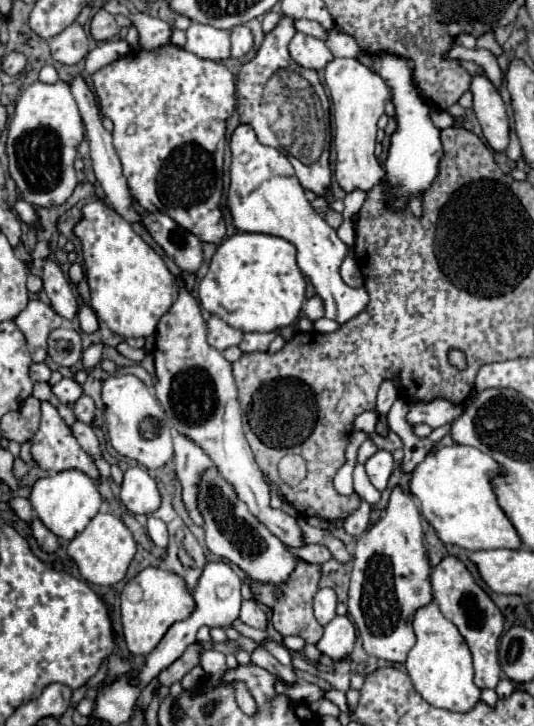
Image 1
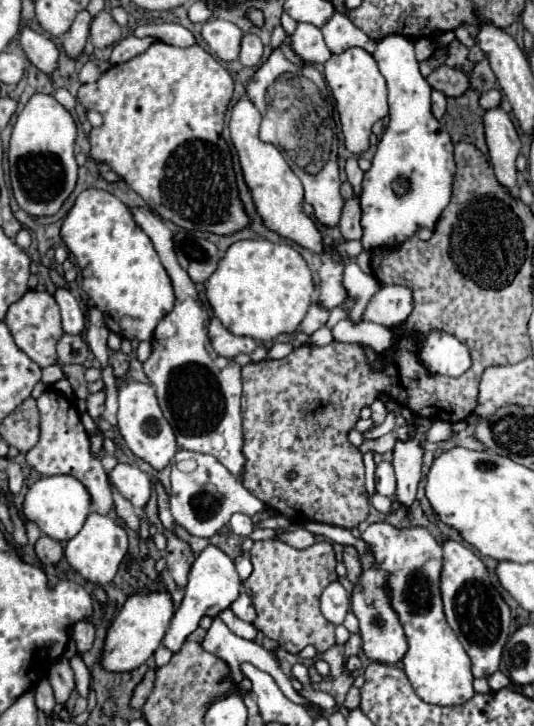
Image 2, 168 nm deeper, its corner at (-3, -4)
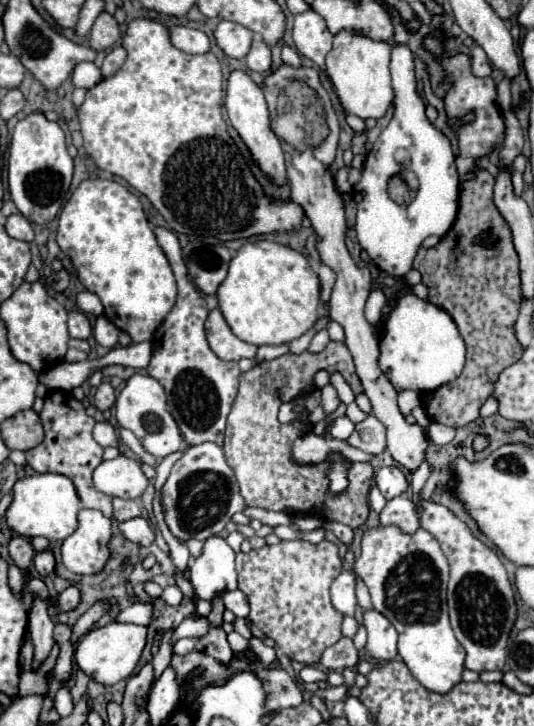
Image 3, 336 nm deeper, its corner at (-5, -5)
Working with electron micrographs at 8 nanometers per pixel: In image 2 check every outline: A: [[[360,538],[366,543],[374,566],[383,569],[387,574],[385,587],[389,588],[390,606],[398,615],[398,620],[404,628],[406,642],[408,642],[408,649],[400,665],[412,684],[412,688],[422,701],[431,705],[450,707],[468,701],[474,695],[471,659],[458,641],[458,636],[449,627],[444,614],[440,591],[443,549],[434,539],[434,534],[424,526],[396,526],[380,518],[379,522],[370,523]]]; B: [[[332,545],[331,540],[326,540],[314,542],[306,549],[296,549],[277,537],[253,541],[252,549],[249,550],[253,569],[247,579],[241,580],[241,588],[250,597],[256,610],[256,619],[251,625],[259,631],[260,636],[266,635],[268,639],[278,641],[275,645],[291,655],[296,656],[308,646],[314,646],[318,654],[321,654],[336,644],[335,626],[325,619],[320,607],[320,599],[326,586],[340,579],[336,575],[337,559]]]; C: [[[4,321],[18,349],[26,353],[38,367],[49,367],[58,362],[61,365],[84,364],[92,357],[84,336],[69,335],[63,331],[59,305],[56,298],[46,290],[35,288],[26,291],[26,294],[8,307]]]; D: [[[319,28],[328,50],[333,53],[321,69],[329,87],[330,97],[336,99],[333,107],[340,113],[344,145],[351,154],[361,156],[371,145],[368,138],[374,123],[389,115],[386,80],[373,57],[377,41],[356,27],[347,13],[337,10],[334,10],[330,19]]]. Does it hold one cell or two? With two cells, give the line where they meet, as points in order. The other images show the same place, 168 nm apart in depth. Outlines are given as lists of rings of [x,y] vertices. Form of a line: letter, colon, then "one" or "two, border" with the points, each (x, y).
A: one
B: one
C: two, border (64, 331), (56, 344), (58, 361)
D: two, border (333, 54), (350, 46), (359, 46), (372, 54)

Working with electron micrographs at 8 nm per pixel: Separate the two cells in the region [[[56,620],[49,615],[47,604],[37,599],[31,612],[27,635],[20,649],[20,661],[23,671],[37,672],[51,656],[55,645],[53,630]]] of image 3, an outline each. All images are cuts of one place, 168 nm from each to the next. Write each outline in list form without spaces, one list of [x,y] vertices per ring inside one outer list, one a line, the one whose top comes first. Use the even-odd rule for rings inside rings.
[[[37,599],[31,612],[29,612],[29,623],[27,635],[33,647],[33,658],[31,671],[37,672],[51,656],[52,647],[55,645],[53,630],[56,620],[49,615],[47,604]]]
[[[26,635],[26,638],[22,644],[22,649],[20,649],[20,661],[23,671],[31,671],[31,663],[33,658],[33,647],[32,642],[30,642],[30,636]]]

